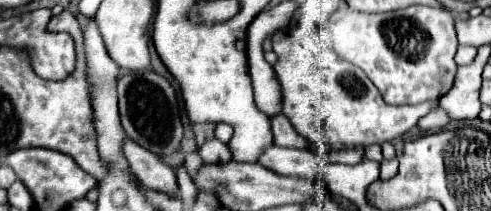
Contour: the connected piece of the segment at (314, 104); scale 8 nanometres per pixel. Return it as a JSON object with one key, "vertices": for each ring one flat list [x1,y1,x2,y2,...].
{"vertices":[[314,46,304,52,304,64,298,68,288,66,286,56,280,56,274,70,282,86,282,112,290,118,298,134,316,144,318,152,394,140,414,128,418,118,438,106,430,102,418,106,390,106,358,66,348,64,334,52]]}

